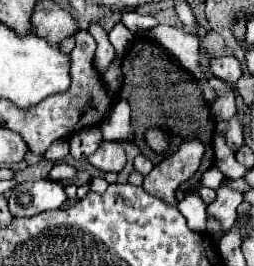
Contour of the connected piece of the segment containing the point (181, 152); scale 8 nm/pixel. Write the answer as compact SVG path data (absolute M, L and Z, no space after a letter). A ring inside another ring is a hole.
M184 141L176 153L153 167L143 181L143 189L149 195L161 197L165 203L177 205L177 187L196 173L204 153L205 147L200 141Z

